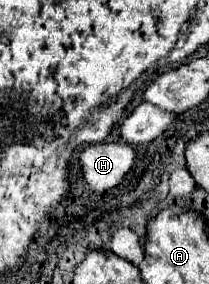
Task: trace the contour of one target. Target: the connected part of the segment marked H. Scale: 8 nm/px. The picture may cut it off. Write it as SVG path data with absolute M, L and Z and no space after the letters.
M125 143L87 145L79 155L85 187L91 191L107 191L115 187L131 169L133 157L133 149Z

